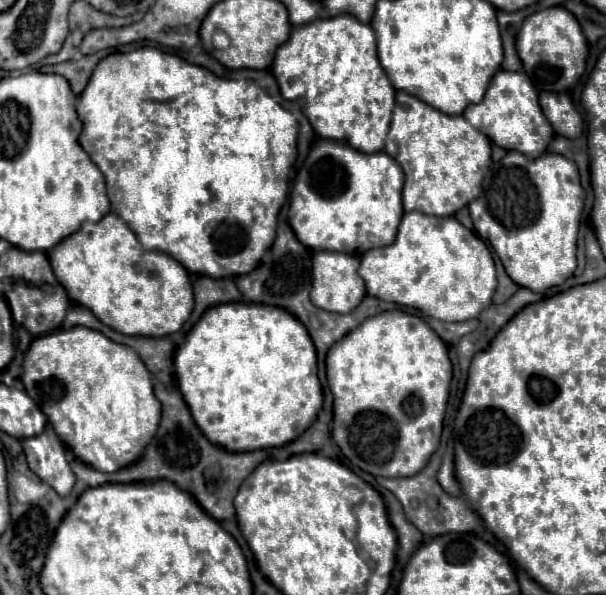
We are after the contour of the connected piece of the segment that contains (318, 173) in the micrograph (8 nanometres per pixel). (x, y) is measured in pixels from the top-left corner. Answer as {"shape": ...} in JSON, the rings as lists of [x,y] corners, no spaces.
{"shape":[[[319,139],[311,147],[303,167],[295,177],[295,183],[291,189],[289,213],[287,213],[289,225],[305,247],[317,249],[317,251],[361,255],[373,247],[387,247],[389,243],[393,243],[401,215],[403,215],[401,189],[403,189],[403,171],[393,157],[385,155],[383,151],[361,153],[349,147],[345,141]]]}

